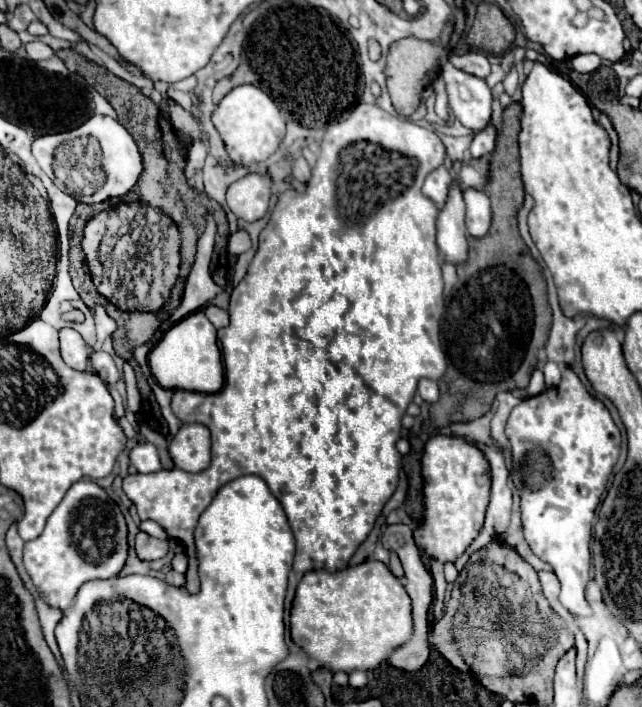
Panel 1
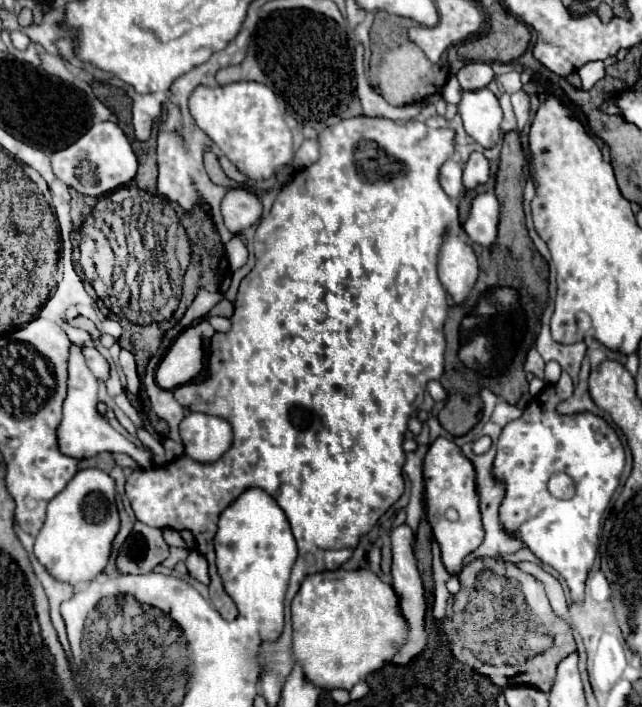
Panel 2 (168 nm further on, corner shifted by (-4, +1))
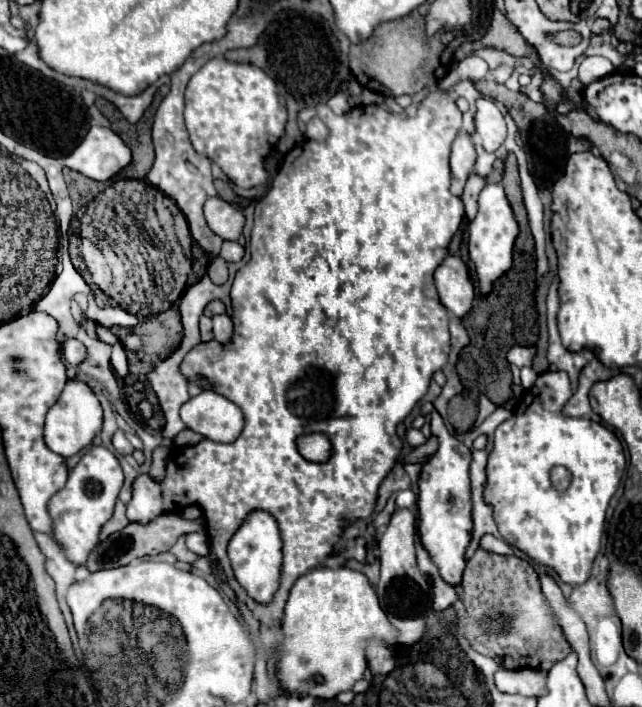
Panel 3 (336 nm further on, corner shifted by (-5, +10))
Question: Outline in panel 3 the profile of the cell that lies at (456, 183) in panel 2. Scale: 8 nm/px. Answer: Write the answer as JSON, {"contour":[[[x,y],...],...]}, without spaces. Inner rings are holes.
{"contour":[[[460,132],[452,144],[452,154],[450,154],[452,194],[454,196],[462,194],[466,180],[474,172],[474,164],[476,164],[476,150],[474,150],[472,136],[468,132]]]}

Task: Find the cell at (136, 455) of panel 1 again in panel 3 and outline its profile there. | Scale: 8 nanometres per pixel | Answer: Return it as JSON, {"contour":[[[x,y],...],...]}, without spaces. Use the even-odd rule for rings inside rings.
{"contour":[[[76,378],[66,384],[66,388],[62,390],[56,404],[48,410],[46,424],[44,424],[44,440],[52,452],[68,458],[68,456],[78,454],[82,448],[90,446],[92,438],[100,432],[100,428],[102,428],[100,402],[94,396],[92,388],[82,378]]]}

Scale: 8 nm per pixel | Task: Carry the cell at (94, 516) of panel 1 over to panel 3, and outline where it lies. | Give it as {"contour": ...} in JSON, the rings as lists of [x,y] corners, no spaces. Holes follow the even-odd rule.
{"contour":[[[92,444],[90,450],[80,458],[80,462],[70,470],[66,486],[50,500],[48,510],[54,518],[54,538],[64,548],[68,560],[76,566],[86,564],[90,550],[94,550],[94,546],[98,544],[98,534],[112,516],[122,482],[124,474],[116,456],[108,448]]]}

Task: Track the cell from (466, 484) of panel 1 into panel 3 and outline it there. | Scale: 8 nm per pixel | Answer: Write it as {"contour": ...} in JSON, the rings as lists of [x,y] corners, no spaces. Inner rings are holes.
{"contour":[[[434,410],[432,412],[432,434],[438,436],[438,452],[424,462],[422,472],[420,472],[420,482],[418,482],[418,538],[422,546],[428,550],[432,562],[438,566],[440,576],[446,584],[458,586],[462,582],[462,570],[466,566],[464,560],[464,550],[470,542],[472,536],[472,502],[470,502],[470,462],[472,462],[472,452],[466,448],[460,440],[456,440],[444,426],[442,416]],[[450,496],[456,496],[462,500],[462,510],[452,512],[450,510]]]}

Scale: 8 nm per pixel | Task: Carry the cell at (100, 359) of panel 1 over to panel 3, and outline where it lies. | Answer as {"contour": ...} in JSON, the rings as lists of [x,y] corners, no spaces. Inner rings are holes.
{"contour":[[[70,338],[62,344],[62,352],[64,352],[64,358],[66,362],[70,362],[72,366],[78,366],[84,358],[86,358],[86,348],[82,342],[78,342],[76,338]]]}

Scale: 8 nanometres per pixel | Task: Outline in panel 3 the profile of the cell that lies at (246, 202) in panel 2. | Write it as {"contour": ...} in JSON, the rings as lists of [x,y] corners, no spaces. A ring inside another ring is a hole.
{"contour":[[[208,198],[204,202],[204,218],[214,234],[222,240],[238,240],[244,226],[244,210],[224,202],[222,198]]]}

